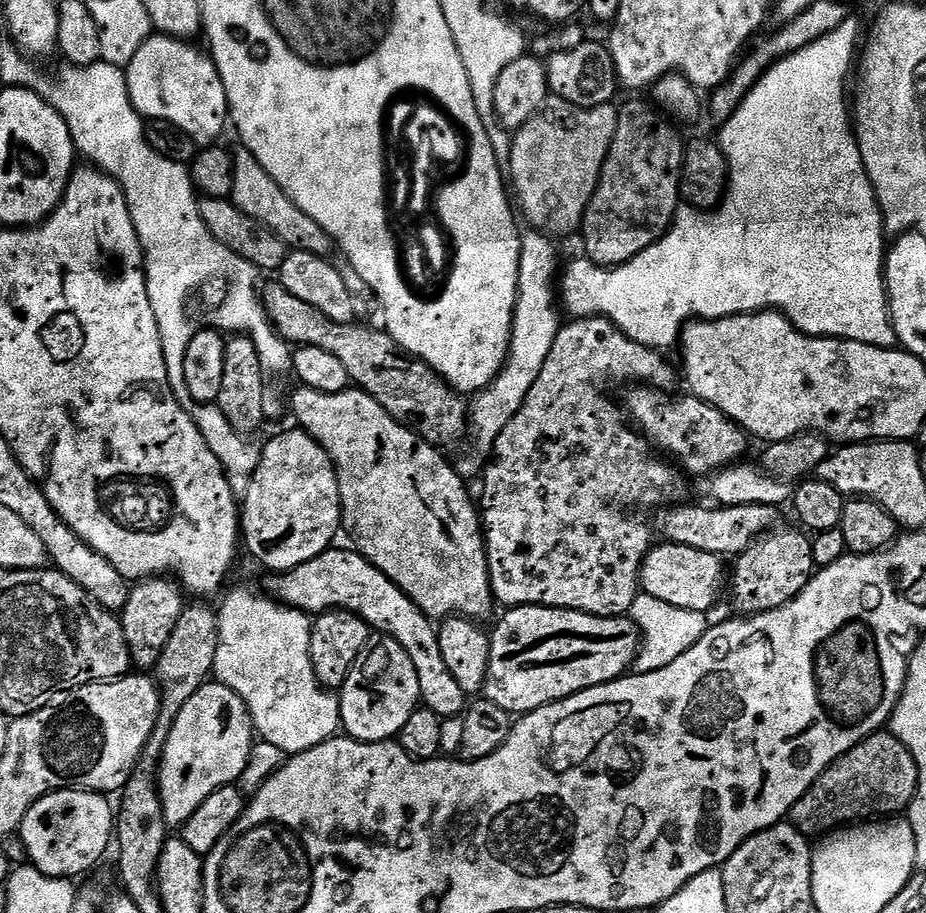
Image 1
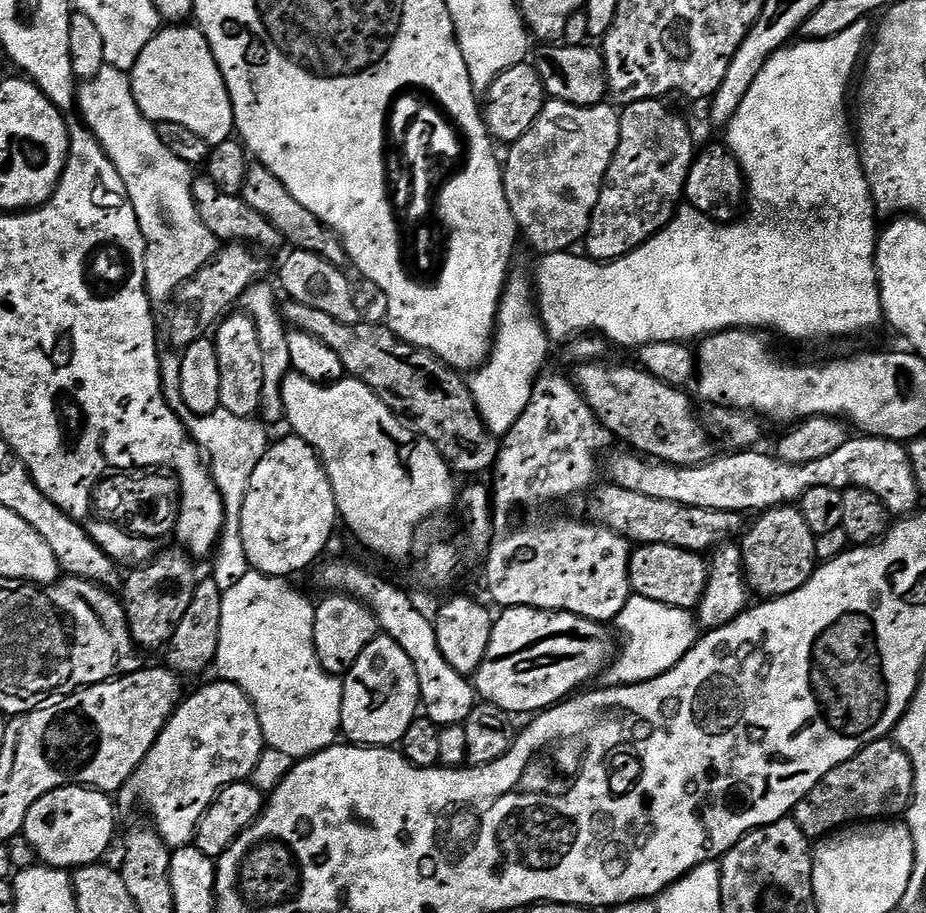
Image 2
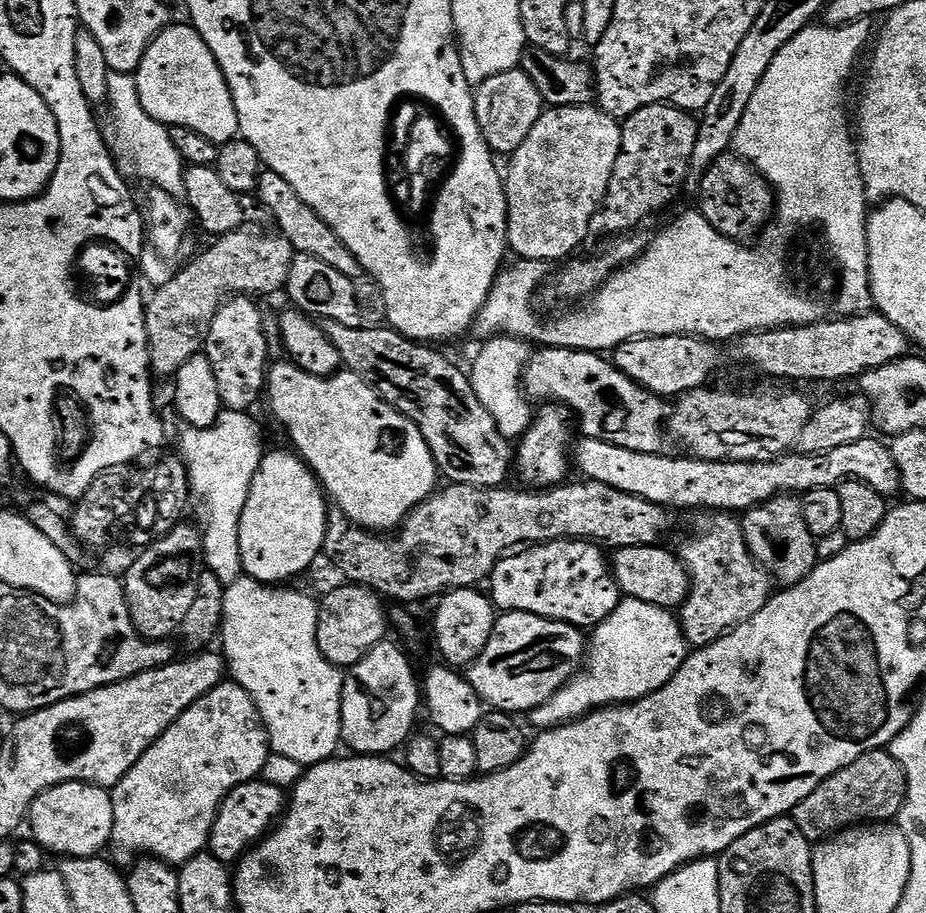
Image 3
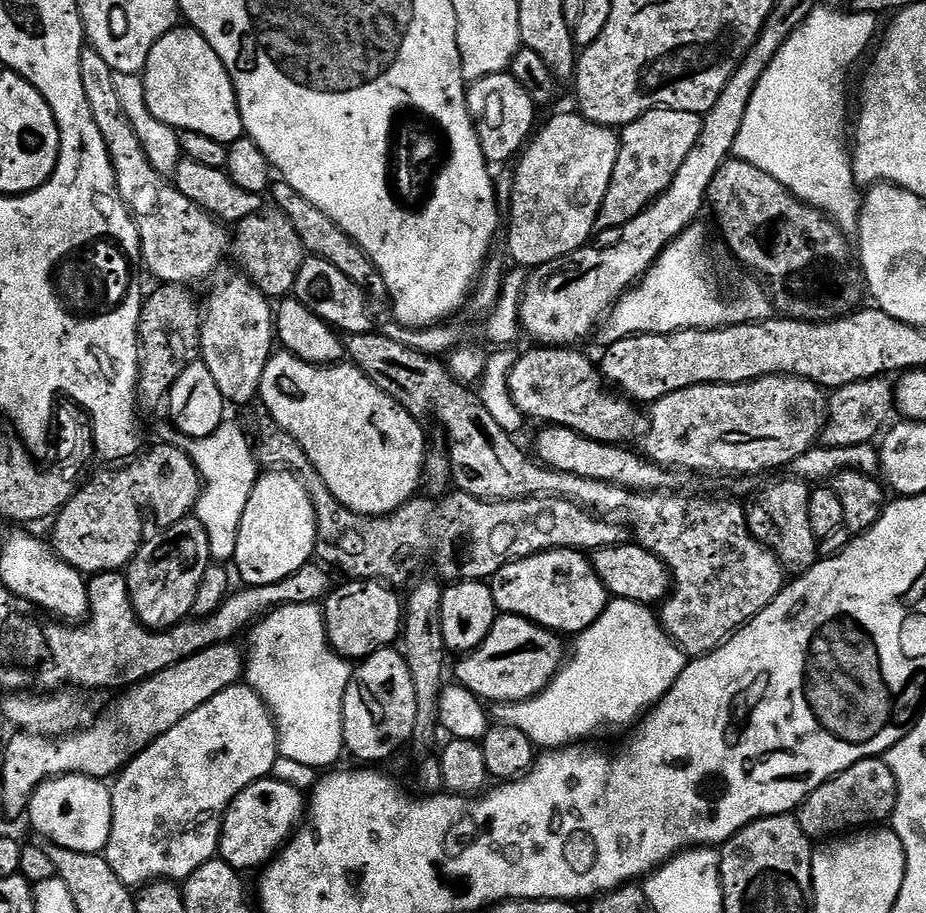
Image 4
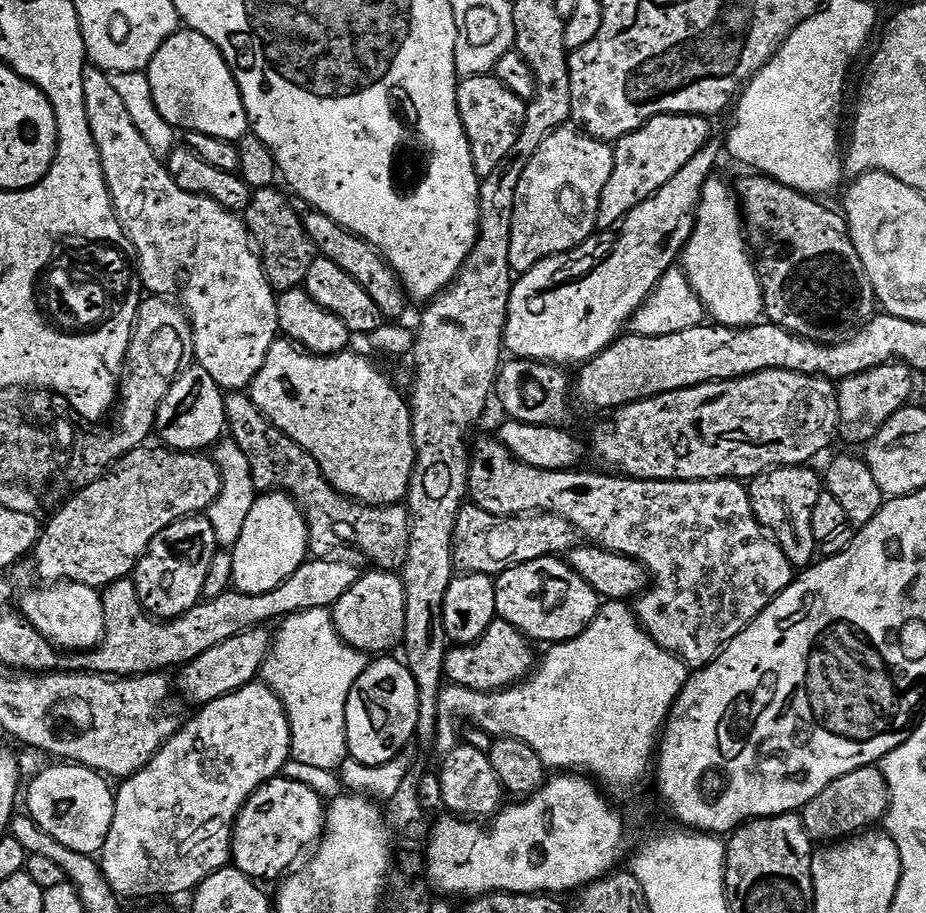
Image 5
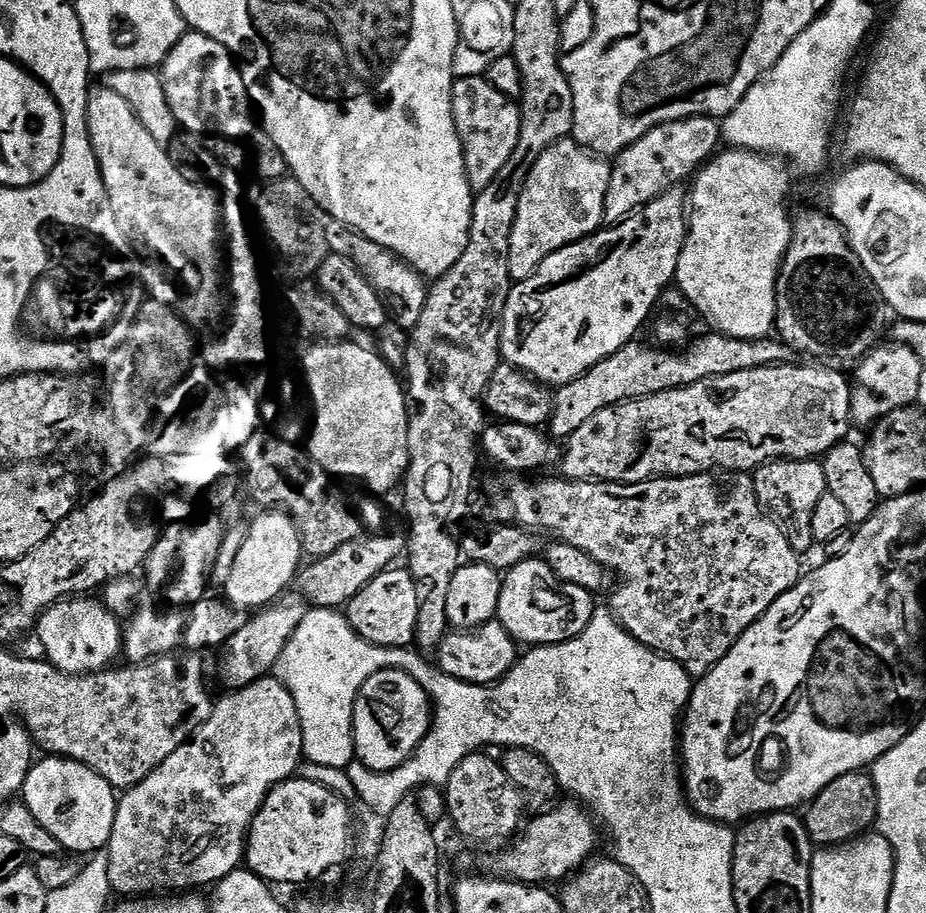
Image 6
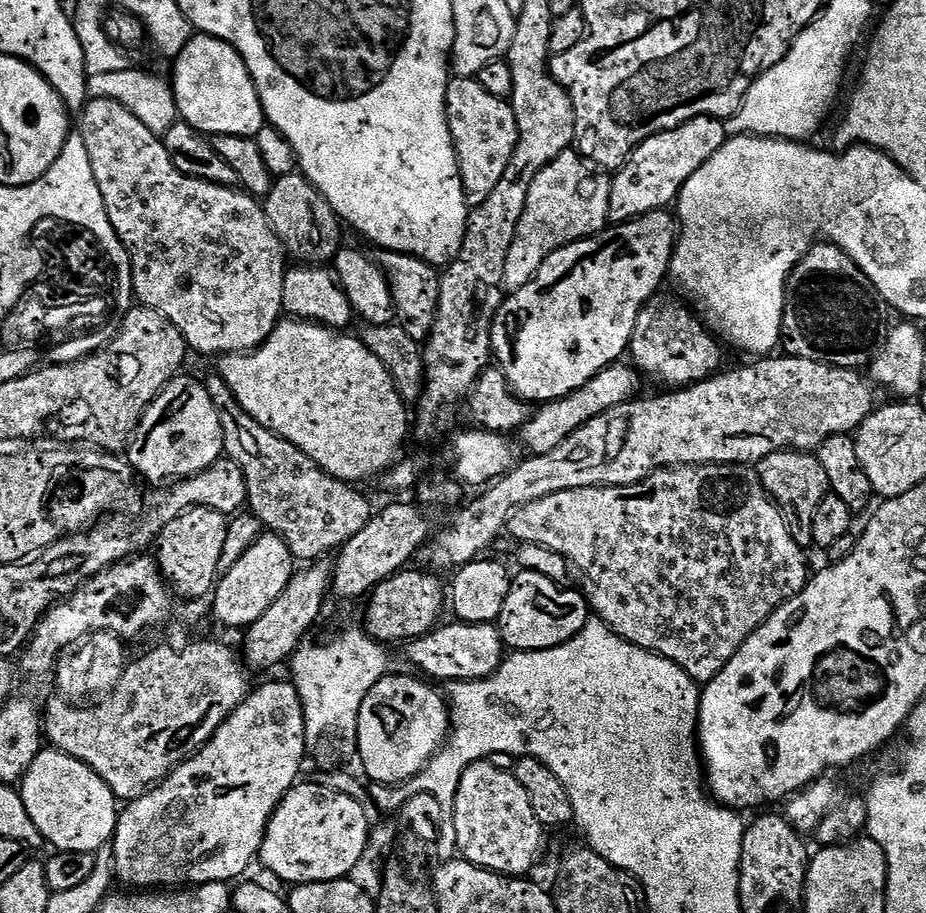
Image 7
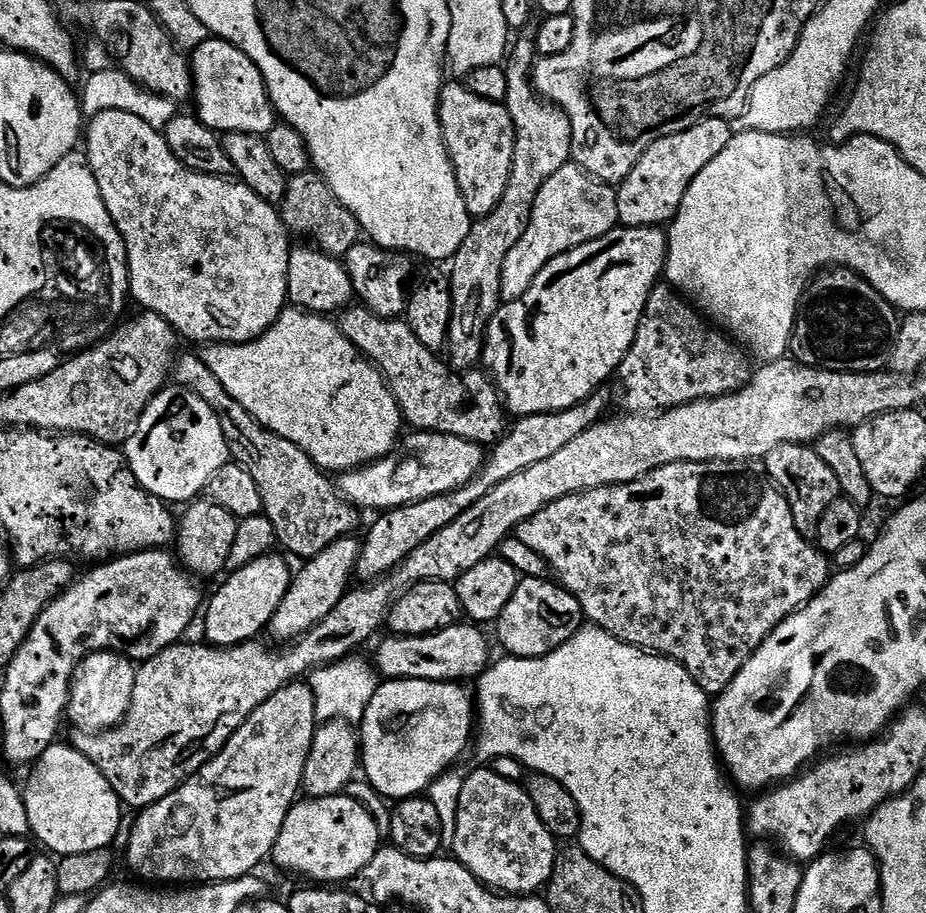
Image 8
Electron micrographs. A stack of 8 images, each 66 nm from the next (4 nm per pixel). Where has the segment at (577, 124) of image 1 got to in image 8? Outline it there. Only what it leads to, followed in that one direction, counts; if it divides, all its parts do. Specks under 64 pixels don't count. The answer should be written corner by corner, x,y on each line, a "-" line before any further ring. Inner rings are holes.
575,162
563,164
544,180
534,198
520,240
514,242
504,259
500,275
500,294
505,301
518,299
532,285
532,279
544,269
546,262
553,260
558,253
590,242
617,227
615,207
604,208
600,201
600,188
601,181

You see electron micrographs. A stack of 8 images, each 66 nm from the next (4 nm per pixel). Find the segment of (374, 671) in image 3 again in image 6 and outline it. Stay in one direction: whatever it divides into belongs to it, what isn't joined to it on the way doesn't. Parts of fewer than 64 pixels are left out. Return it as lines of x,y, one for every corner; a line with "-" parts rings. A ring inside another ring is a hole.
387,668
362,686
354,706
356,760
371,772
392,772
429,739
434,709
423,686
410,674

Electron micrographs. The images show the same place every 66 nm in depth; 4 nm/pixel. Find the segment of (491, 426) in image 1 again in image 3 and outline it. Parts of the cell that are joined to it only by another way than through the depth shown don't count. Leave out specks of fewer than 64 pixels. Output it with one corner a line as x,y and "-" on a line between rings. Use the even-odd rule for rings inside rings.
501,335
483,341
479,345
480,353
472,360
470,379
474,386
474,394
478,394
478,402
490,410
490,418
498,422
498,430
508,441
519,441
532,425
534,415
533,405
524,390
524,371
528,359
532,357
533,349
528,341
518,337

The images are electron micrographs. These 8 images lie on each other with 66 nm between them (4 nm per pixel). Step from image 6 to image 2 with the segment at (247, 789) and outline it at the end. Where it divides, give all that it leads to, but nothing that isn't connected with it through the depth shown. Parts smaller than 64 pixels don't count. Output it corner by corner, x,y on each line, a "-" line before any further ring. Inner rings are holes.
217,679
215,683
198,689
193,696
185,695
181,699
144,761
135,774
120,787
118,793
121,809
132,808
139,800
148,807
153,820
151,823
157,834
172,850
187,848
195,841
198,822
204,817
208,807
216,801
216,795
223,788
247,781
254,766
258,766
258,758
266,747
262,726
250,698
246,698
244,691
230,682

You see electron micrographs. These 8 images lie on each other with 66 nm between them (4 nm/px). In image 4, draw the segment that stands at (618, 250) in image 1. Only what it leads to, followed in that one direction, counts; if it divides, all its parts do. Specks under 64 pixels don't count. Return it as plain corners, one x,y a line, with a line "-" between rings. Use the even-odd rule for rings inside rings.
669,108
650,110
634,122
619,129
618,162
614,162
614,174
610,174
610,190
606,190
606,198
602,198
602,206
598,210
597,229
619,230
626,222
630,222
635,216
642,214
642,210
652,205
668,189
670,182
674,182
674,174
678,174
678,169
682,167
686,154
690,154
694,142
698,142
698,134
702,134
701,113
670,110

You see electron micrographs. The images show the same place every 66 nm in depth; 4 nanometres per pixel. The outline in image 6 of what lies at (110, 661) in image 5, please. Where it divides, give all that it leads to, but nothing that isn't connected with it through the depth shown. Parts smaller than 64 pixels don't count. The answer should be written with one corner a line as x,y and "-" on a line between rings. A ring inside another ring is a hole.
403,531
392,532
389,536
380,535
384,534
368,534
361,539
346,542
338,546
334,554
313,559
309,568
308,565
301,567
294,581
295,587
300,587
297,588
299,595
312,608
343,609
350,602
350,598
354,598
354,594
358,594
362,586
366,586
366,582
374,582
378,574
387,572
399,561
396,560
399,556
401,559
405,555
406,536
-
205,598
191,605
185,611
188,613
185,614
184,621
180,624
180,640
176,637
176,616
174,613
155,612
152,608
137,607
122,624
123,659
128,659
125,661
129,665
149,664
151,660
156,660
159,656
173,655
179,644
188,648
184,650
192,654
203,653
205,651
203,648
217,647
216,649
219,649
227,644
230,638
234,638
234,634
238,634
238,630
242,630
242,626
246,626
246,622
250,618
245,609
235,608
234,605
228,603
227,599
219,599

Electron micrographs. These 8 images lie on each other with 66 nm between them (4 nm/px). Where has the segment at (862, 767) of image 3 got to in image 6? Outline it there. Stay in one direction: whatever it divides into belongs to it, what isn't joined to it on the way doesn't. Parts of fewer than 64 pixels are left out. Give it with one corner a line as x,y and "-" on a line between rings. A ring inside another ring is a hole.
861,770
842,774
842,778
830,782
830,786
826,786
816,795
815,800
807,805
808,816
805,815
803,821
813,845
831,846
865,835
875,825
877,810
876,787
871,775
867,771

